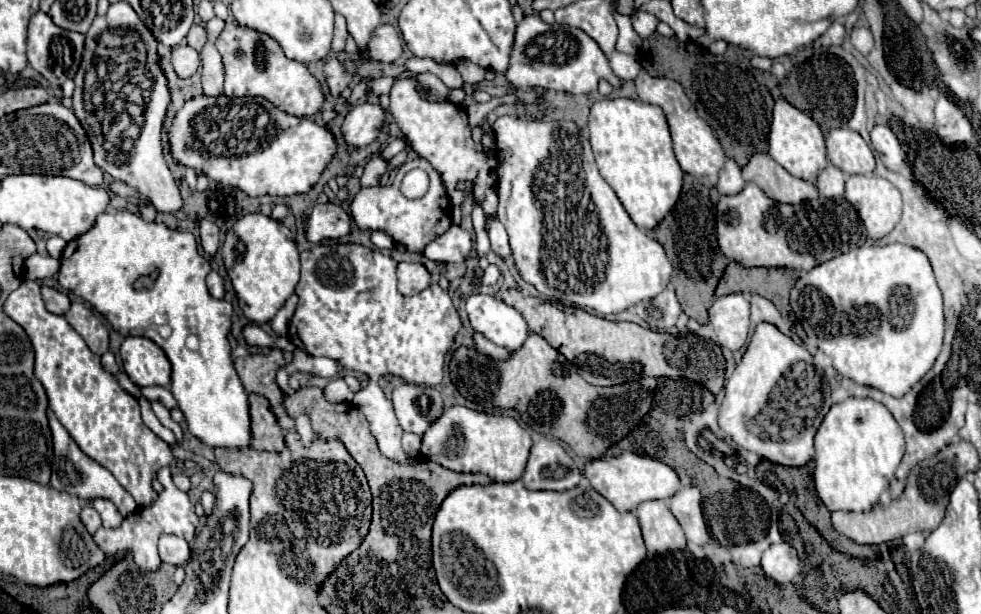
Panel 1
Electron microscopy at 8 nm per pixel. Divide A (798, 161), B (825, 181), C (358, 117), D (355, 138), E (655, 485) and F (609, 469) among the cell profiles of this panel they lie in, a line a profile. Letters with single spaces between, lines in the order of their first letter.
A
B
C D
E F

